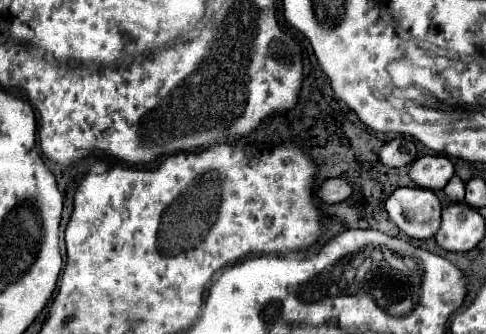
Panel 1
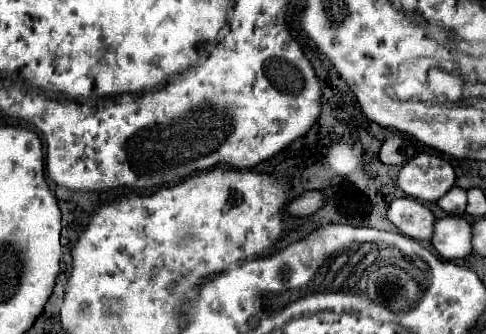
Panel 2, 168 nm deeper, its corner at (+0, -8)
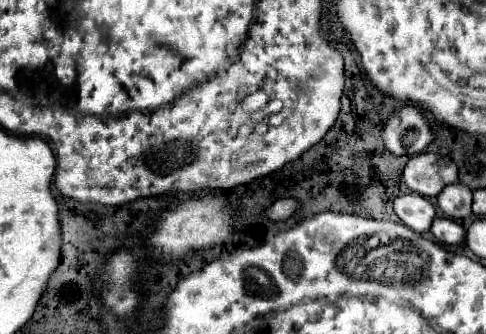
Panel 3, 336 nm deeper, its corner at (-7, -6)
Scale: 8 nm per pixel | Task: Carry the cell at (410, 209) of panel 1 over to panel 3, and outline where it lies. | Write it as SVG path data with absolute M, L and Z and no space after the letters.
M402 194L394 200L394 212L414 232L426 232L432 226L436 210L430 200L420 194Z

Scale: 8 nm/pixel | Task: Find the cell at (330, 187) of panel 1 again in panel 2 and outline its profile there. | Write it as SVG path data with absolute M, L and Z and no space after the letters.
M311 190L311 192L305 192L301 194L299 198L295 198L287 210L293 214L293 216L309 216L309 214L315 214L317 210L321 210L325 206L327 198L323 192L319 190Z

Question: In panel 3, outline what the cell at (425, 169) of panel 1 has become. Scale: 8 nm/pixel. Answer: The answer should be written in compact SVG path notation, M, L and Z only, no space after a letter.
M422 152L408 160L404 168L404 182L420 196L438 196L444 186L458 182L458 168L448 156Z

